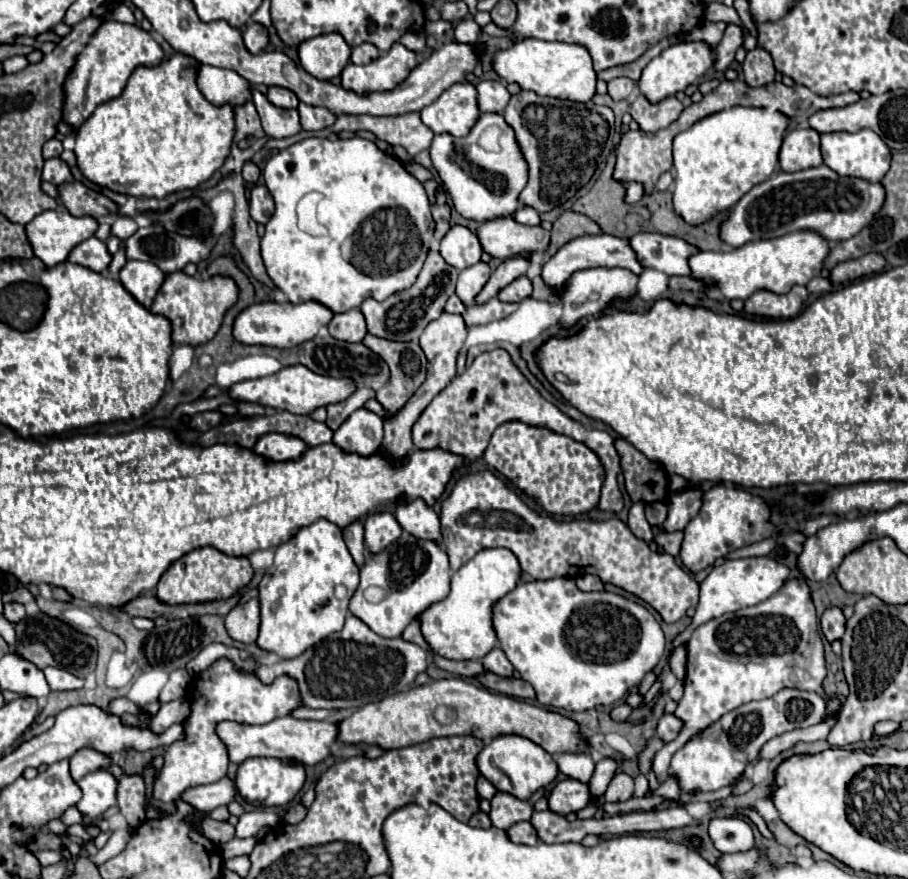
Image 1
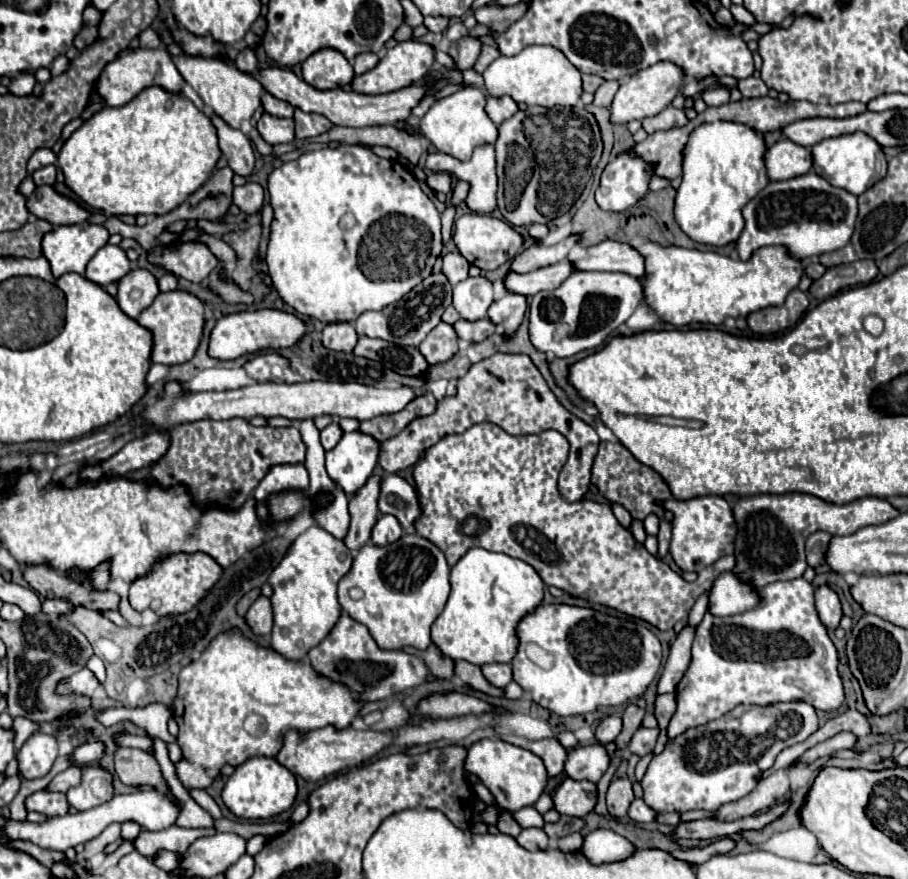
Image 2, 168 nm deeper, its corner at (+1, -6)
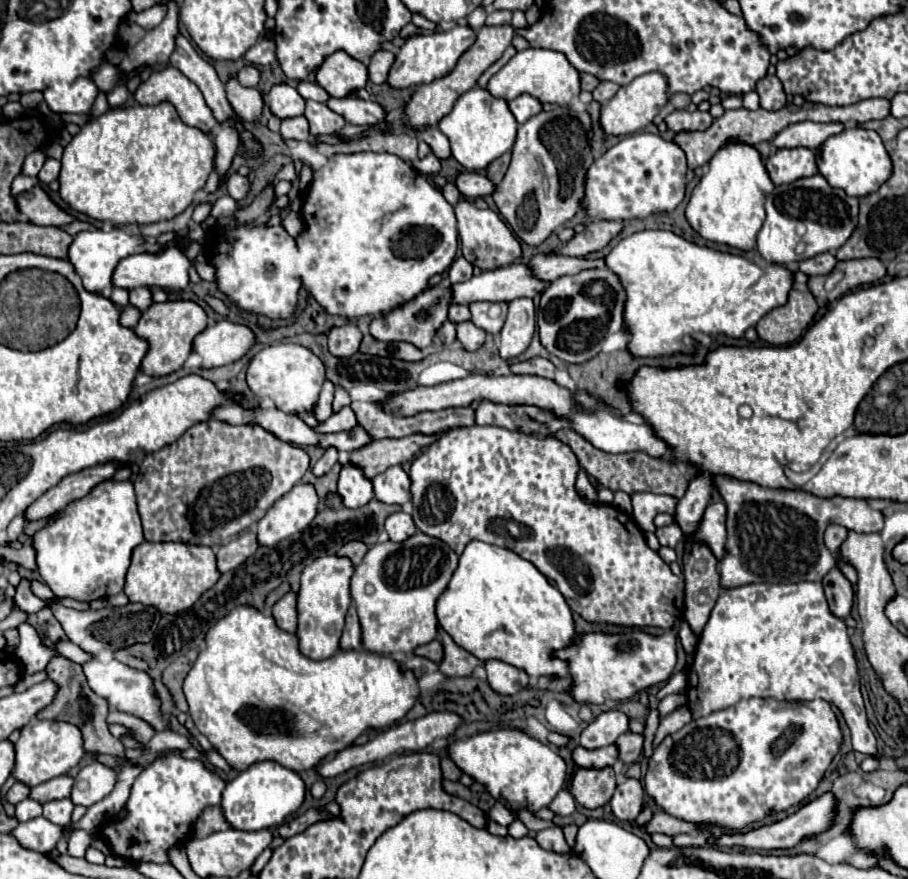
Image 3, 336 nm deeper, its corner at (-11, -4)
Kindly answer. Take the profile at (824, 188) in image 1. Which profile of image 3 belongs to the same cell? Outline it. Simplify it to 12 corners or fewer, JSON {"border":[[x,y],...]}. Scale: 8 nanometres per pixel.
{"border":[[821,174],[777,186],[757,252],[767,262],[841,248],[859,198]]}

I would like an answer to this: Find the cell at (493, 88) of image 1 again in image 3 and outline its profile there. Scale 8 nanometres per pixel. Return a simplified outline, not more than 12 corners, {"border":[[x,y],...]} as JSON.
{"border":[[529,94],[509,102],[515,120],[523,124],[541,112],[541,102]]}

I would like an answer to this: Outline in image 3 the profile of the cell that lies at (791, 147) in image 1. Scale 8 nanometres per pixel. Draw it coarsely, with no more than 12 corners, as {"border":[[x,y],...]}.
{"border":[[779,148],[765,162],[773,184],[817,174],[809,148]]}

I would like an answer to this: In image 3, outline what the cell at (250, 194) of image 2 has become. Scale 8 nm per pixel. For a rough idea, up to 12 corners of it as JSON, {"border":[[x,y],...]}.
{"border":[[241,174],[227,178],[227,192],[237,202],[249,196],[251,182]]}

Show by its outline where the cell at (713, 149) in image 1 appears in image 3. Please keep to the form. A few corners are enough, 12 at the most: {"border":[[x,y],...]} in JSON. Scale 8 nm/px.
{"border":[[727,140],[687,204],[709,242],[751,250],[773,182]]}

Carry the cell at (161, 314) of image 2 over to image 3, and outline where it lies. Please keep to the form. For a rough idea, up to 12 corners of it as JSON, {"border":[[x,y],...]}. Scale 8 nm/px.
{"border":[[193,300],[151,304],[135,332],[149,342],[141,372],[165,376],[207,328]]}

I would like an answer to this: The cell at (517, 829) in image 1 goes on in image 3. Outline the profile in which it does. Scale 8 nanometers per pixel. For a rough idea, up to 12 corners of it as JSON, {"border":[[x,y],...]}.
{"border":[[559,826],[539,830],[535,840],[545,850],[569,852]]}

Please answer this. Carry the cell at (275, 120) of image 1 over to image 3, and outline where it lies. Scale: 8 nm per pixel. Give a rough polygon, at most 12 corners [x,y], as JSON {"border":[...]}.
{"border":[[305,116],[281,120],[285,140],[307,140],[309,124]]}

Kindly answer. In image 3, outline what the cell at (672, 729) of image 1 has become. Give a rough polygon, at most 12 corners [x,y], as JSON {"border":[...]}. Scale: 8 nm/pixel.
{"border":[[633,732],[617,738],[619,758],[625,764],[639,760],[643,734]]}

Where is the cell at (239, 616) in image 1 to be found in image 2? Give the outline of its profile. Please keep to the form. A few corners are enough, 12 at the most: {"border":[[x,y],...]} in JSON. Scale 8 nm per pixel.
{"border":[[261,596],[245,616],[257,636],[273,628],[271,600]]}

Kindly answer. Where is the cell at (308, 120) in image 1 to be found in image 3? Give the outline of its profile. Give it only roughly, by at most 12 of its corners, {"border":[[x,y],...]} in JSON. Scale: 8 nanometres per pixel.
{"border":[[307,100],[305,118],[313,136],[329,136],[345,126],[327,104]]}

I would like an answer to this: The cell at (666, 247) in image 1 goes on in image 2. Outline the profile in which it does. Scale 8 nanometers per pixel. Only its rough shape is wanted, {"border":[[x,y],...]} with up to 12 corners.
{"border":[[605,240],[571,254],[575,270],[643,276],[643,256],[631,246]]}

